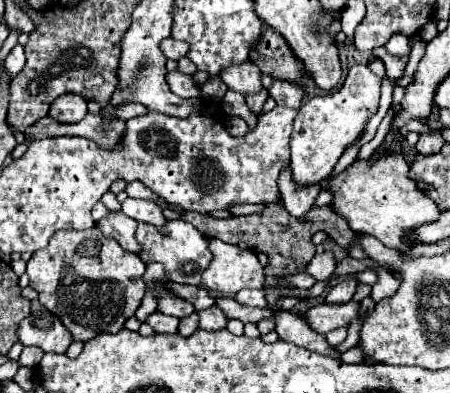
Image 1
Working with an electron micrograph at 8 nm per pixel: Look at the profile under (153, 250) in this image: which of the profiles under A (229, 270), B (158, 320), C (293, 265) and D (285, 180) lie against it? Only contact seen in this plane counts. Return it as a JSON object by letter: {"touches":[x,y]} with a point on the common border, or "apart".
{"A":{"touches":[210,262]},"B":"apart","C":{"touches":[195,228]},"D":"apart"}

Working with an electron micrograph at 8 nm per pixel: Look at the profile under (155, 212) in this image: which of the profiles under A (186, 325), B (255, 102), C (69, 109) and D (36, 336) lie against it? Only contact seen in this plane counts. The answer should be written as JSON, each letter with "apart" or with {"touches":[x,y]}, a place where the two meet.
{"A":"apart","B":"apart","C":"apart","D":"apart"}

